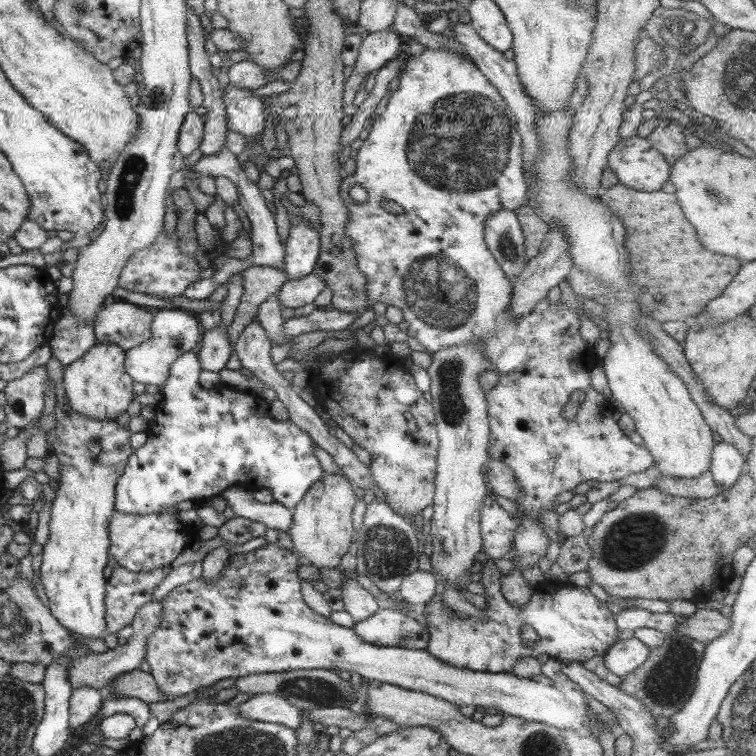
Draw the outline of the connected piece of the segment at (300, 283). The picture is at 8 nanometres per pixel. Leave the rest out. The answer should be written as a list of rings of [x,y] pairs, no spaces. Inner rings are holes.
[[[312,273],[304,278],[285,282],[278,292],[278,299],[284,308],[306,306],[312,304],[325,287],[324,280]]]

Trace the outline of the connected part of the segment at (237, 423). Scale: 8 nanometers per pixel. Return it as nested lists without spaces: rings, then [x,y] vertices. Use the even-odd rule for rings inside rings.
[[[193,351],[186,352],[182,356],[178,356],[171,364],[169,370],[169,377],[164,386],[159,388],[162,396],[162,401],[157,407],[157,412],[152,421],[148,424],[148,436],[145,445],[134,449],[132,455],[128,459],[128,464],[122,476],[119,477],[115,489],[115,509],[116,512],[123,514],[134,514],[138,516],[149,516],[150,514],[162,514],[162,509],[176,507],[177,503],[182,501],[196,501],[198,499],[208,499],[210,497],[218,497],[223,494],[229,487],[243,486],[253,491],[260,491],[261,489],[270,490],[275,502],[282,504],[286,509],[293,510],[306,495],[310,488],[318,483],[325,476],[318,457],[314,455],[314,446],[317,444],[312,440],[308,433],[298,429],[290,419],[288,421],[277,421],[270,416],[270,405],[261,396],[258,397],[255,393],[250,391],[239,390],[238,387],[231,387],[226,384],[220,384],[212,388],[204,388],[198,383],[198,376],[202,370],[198,353]]]

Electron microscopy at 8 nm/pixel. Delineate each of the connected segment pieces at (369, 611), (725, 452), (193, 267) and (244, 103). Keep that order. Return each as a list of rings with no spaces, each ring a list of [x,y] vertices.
[[[346,575],[346,580],[340,585],[342,599],[344,600],[344,611],[356,623],[370,619],[380,609],[376,598],[363,588],[353,575]]]
[[[718,442],[712,450],[712,460],[709,472],[718,492],[729,490],[739,480],[744,469],[746,469],[746,458],[738,448],[734,448],[728,442]]]
[[[163,231],[150,247],[134,253],[128,259],[128,264],[120,276],[119,287],[162,299],[174,298],[174,296],[182,296],[190,284],[200,281],[202,271],[196,261],[196,255],[184,255],[178,249],[176,232],[168,237],[166,231]]]
[[[228,84],[222,91],[222,101],[226,105],[229,129],[241,134],[246,142],[261,140],[267,113],[264,104],[254,90]]]

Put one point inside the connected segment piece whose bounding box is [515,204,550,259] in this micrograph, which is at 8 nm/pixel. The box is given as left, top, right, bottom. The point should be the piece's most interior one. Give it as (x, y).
(534, 228)

